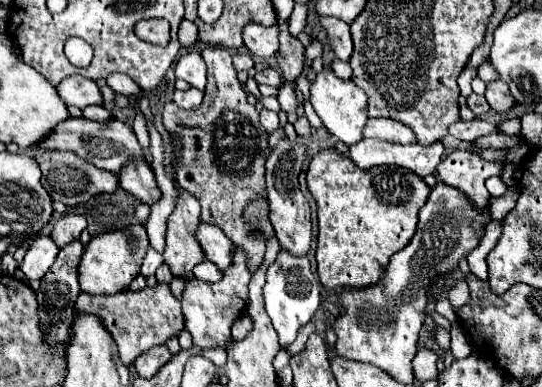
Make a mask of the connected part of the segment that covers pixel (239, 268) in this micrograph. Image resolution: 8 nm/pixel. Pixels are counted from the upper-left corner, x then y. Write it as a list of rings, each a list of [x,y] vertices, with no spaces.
[[[235,247],[233,261],[229,269],[221,271],[223,277],[217,283],[205,283],[201,279],[187,281],[181,307],[183,307],[183,317],[185,317],[185,329],[191,333],[193,343],[197,347],[221,347],[227,349],[231,337],[231,325],[237,317],[243,315],[247,303],[249,303],[249,267],[247,267],[247,255],[241,247]]]

